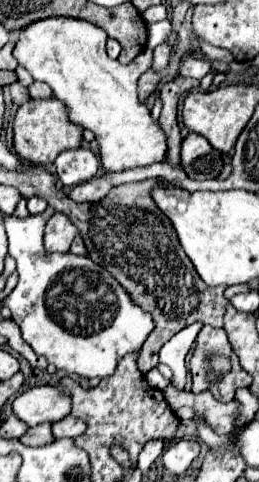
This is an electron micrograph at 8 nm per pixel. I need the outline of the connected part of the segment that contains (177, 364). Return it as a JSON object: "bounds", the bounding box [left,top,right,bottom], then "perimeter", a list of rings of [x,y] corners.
{"bounds":[158,322,204,390],"perimeter":[[[196,322],[196,324],[190,324],[186,326],[184,330],[180,330],[178,334],[174,334],[158,352],[160,356],[160,362],[166,364],[174,376],[172,376],[172,384],[178,388],[178,390],[184,390],[184,380],[186,380],[186,366],[184,366],[184,358],[188,354],[188,350],[192,348],[194,340],[196,340],[196,334],[200,332],[204,324],[202,322]]]}

